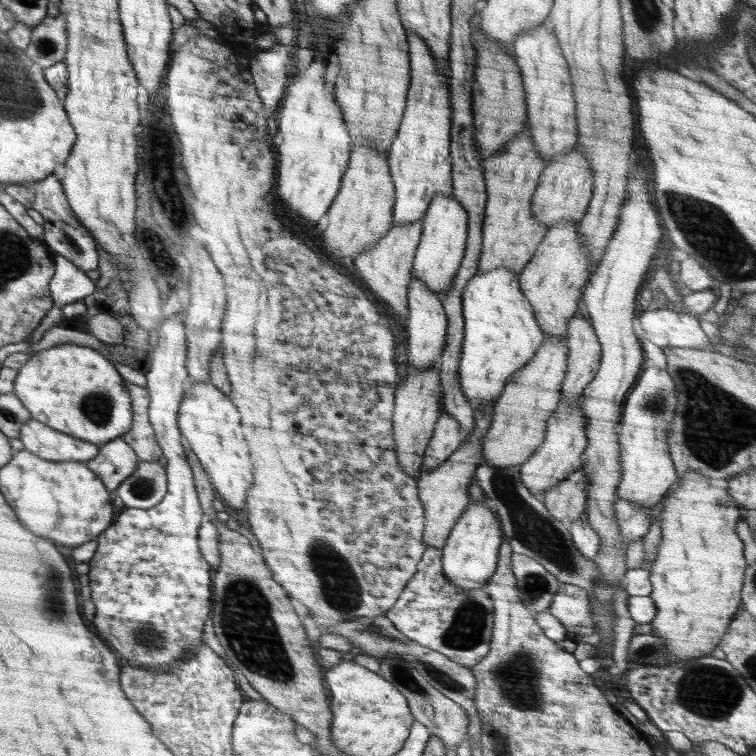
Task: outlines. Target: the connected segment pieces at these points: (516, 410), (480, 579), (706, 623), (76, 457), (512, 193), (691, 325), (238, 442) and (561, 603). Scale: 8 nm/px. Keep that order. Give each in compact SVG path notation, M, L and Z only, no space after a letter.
M544 335L544 340L540 343L540 347L536 349L536 353L534 353L532 359L523 368L520 368L510 376L506 386L502 389L502 393L500 393L500 397L493 404L492 422L490 428L488 428L488 432L482 438L483 462L491 462L496 466L521 465L528 461L528 457L532 456L532 453L542 445L548 417L552 415L560 402L560 390L564 377L566 377L566 364L568 362L570 362L570 359L568 358L567 339Z
M469 501L442 549L442 565L448 581L463 590L481 588L494 575L502 544L501 520L484 501Z
M686 471L682 481L676 481L669 490L660 512L662 538L657 548L656 560L648 568L652 586L650 599L655 603L657 612L650 623L653 632L663 639L663 656L670 663L678 663L704 654L710 654L729 623L741 610L741 591L748 566L745 562L744 542L736 533L736 524L742 519L739 505L724 488L710 484L710 477L700 475L700 471Z
M30 418L20 429L20 440L32 454L51 461L84 463L100 452L101 444L64 434Z
M524 128L516 137L512 137L509 144L495 156L484 159L484 184L487 192L487 202L485 206L485 220L482 235L482 252L480 252L480 260L478 260L478 270L476 274L488 272L498 267L506 267L510 271L516 271L520 274L526 263L530 261L534 251L548 232L549 227L544 222L535 220L532 215L532 198L534 191L540 182L540 175L547 167L546 159L542 159L537 152L532 139L532 131L530 128Z
M669 309L644 310L634 320L635 334L661 349L668 347L704 349L710 342L694 314Z
M210 380L194 381L190 391L184 393L184 397L180 401L178 426L186 441L186 446L189 446L199 458L206 474L210 477L210 482L214 485L216 493L220 494L231 508L236 510L245 508L248 488L252 485L254 476L252 476L252 460L250 460L248 444L241 429L240 413L232 404L232 400L226 394L222 394Z
M560 584L548 612L556 616L566 630L567 639L579 641L596 633L591 600L586 591L572 584Z

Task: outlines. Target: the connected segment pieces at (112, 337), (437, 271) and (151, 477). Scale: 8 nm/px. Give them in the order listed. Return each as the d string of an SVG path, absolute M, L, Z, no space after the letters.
M96 314L92 318L81 317L68 320L78 330L87 332L106 345L121 347L126 329L121 322L109 314Z
M436 193L422 218L423 230L415 252L412 274L420 277L436 295L442 296L450 289L452 279L456 277L460 261L464 257L468 238L468 213L453 195Z
M139 461L136 470L116 489L125 508L154 508L167 493L166 470L157 462Z

